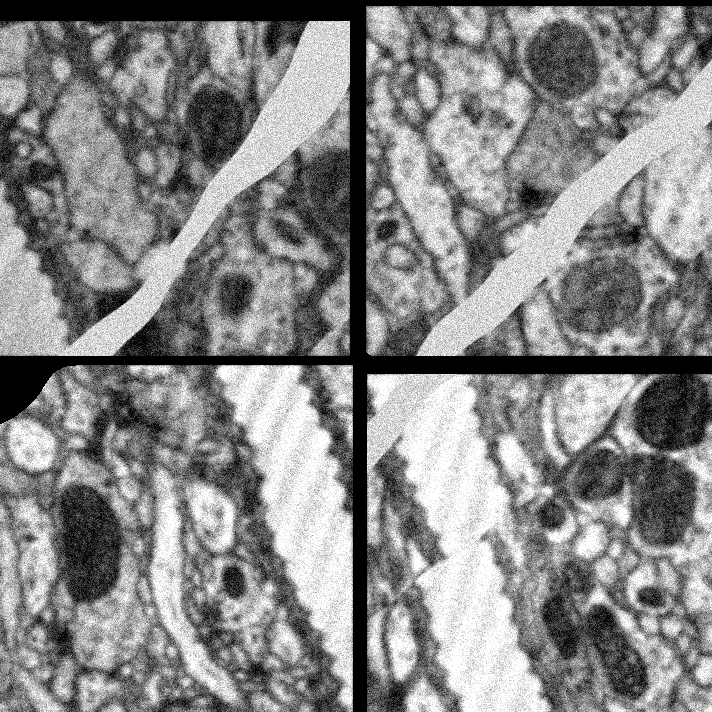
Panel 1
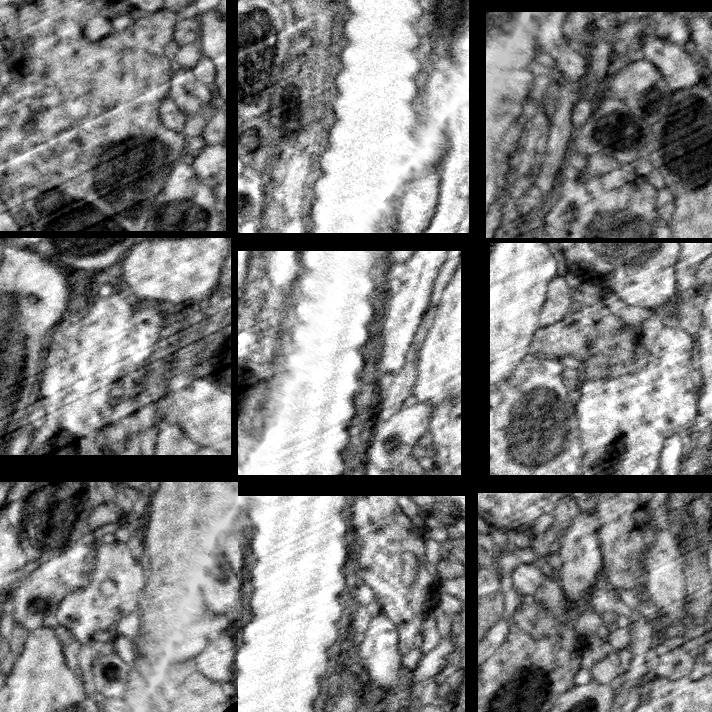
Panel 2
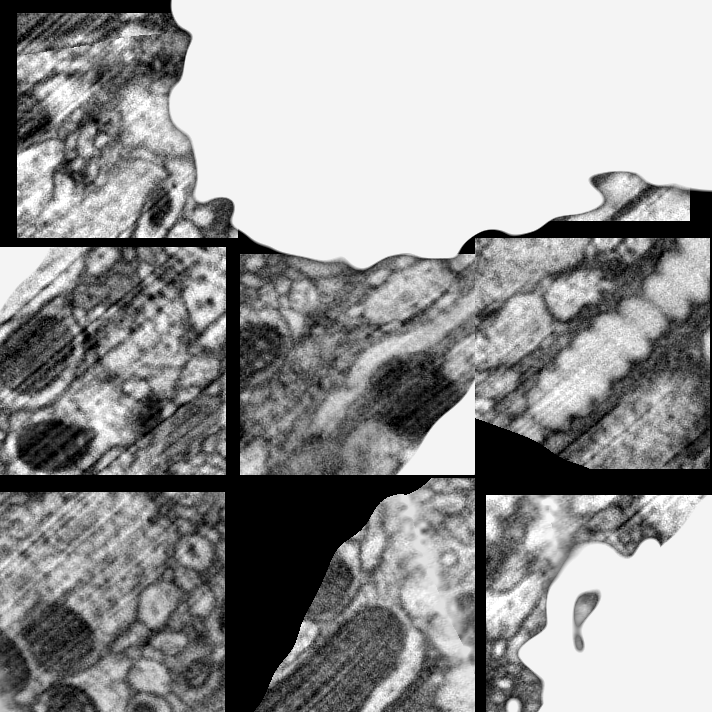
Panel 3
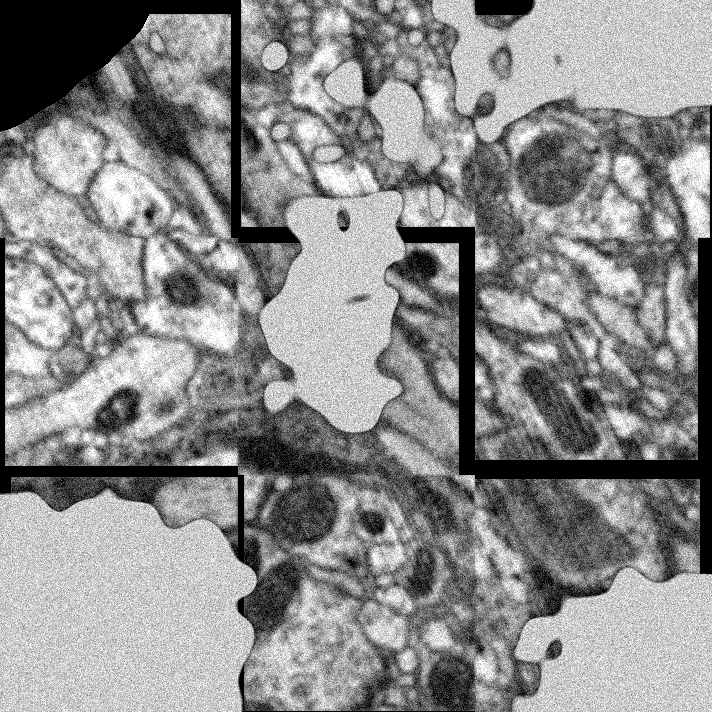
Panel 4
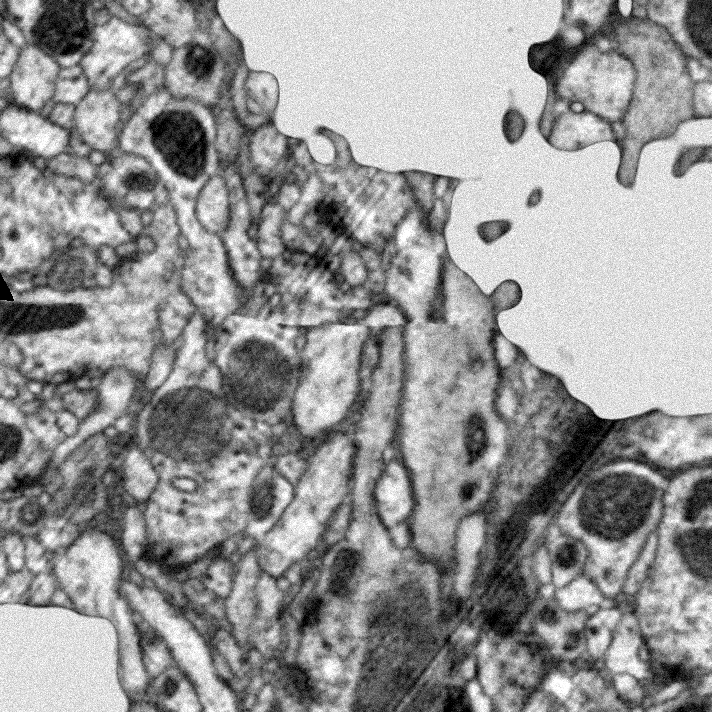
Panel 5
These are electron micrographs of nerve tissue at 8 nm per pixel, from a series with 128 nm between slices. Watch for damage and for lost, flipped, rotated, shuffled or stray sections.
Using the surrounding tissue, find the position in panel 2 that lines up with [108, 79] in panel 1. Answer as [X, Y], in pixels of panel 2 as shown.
[136, 612]

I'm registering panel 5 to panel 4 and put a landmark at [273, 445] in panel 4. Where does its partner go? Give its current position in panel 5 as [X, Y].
[575, 439]

